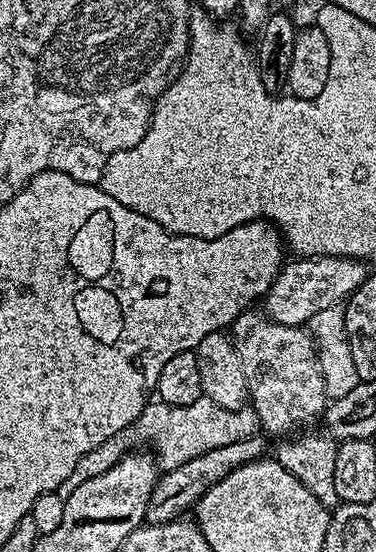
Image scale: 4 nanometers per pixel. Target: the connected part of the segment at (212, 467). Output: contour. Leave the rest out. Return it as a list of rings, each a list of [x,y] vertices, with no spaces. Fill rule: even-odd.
[[[255,435],[231,446],[219,446],[215,450],[199,454],[199,458],[191,458],[191,462],[183,462],[183,466],[170,468],[164,474],[158,475],[157,484],[149,495],[149,505],[145,511],[146,521],[150,524],[168,524],[169,521],[178,519],[182,515],[180,512],[185,512],[188,508],[190,511],[206,488],[227,478],[231,470],[266,455],[265,444],[261,439],[260,435]]]

